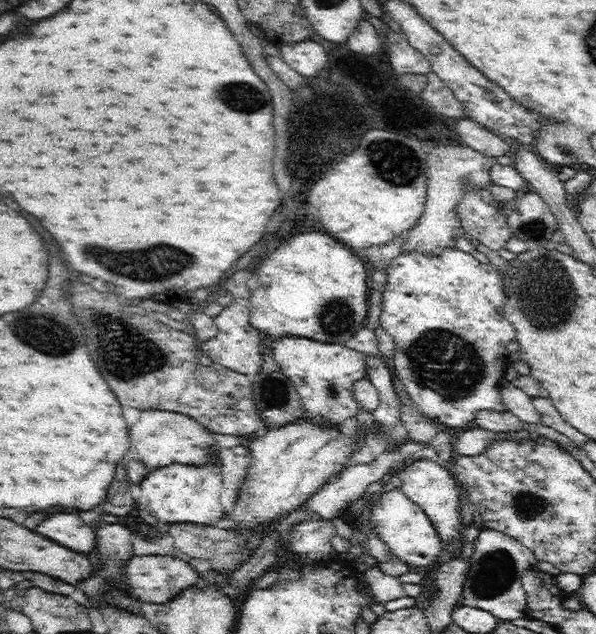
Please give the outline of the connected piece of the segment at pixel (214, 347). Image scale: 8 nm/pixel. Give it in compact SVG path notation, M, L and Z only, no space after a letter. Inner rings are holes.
M238 271L234 275L226 278L221 286L234 295L233 303L226 306L220 314L214 318L214 323L218 326L218 334L208 341L198 342L198 350L206 353L214 360L215 365L224 366L226 369L246 374L247 376L257 374L262 367L262 343L266 339L266 347L269 347L270 339L266 334L258 332L256 327L252 327L249 322L251 289L246 284L246 273Z

